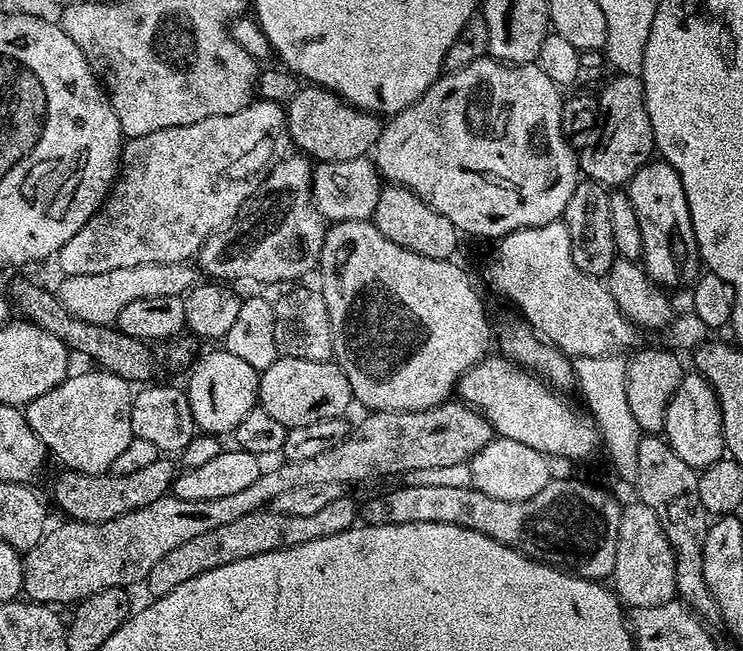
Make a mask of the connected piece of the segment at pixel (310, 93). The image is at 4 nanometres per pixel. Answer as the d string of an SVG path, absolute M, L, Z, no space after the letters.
M304 86L298 94L294 94L292 101L286 106L286 115L288 118L288 138L294 145L297 144L299 151L303 155L316 162L329 160L330 162L346 162L350 158L359 156L368 156L373 151L380 137L382 120L377 113L364 112L360 108L349 104L347 100L329 92L327 88L319 86Z

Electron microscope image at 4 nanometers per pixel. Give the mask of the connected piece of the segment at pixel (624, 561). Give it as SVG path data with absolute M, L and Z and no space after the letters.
M639 502L624 504L618 518L618 550L614 554L611 587L629 609L662 606L677 599L674 582L674 550L658 522L658 514Z

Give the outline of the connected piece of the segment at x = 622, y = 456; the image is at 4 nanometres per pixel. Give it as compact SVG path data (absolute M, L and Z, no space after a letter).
M620 354L577 356L572 360L574 384L584 395L583 407L596 424L599 443L608 451L608 460L616 467L617 474L632 482L638 470L638 442L642 433L626 398L627 369L628 360Z

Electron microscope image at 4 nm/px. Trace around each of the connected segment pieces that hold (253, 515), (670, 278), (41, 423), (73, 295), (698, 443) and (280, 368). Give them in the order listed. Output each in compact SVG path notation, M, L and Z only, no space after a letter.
M348 494L306 518L278 514L271 510L251 512L246 514L246 518L237 518L227 526L206 530L206 534L198 534L198 538L190 538L190 542L174 546L174 550L165 554L154 566L154 570L150 570L146 581L149 597L170 594L174 586L182 586L182 582L190 582L190 578L198 578L198 574L206 570L218 570L218 566L230 566L230 562L242 562L242 558L254 558L258 554L270 554L274 550L302 546L302 542L330 538L330 534L342 534L346 529L353 527L357 520L358 504L355 504Z
M659 158L649 160L628 181L626 191L634 214L638 218L638 226L642 234L642 250L640 251L642 267L649 279L665 289L676 288L679 284L691 285L701 275L702 261L700 247L694 234L694 222L690 218L690 206L686 202L686 190L682 190L682 178L678 178L674 166L670 166L665 160Z
M103 370L92 371L96 372L80 372L77 376L76 373L69 374L61 384L54 386L54 390L46 390L46 394L23 405L22 411L30 430L45 444L47 451L53 457L56 455L64 463L65 469L102 476L111 473L114 458L118 458L118 454L122 454L122 450L126 450L126 446L130 446L130 442L134 439L130 426L134 388L129 381L123 380L118 374Z
M191 263L151 264L150 266L126 266L126 270L110 270L110 274L82 274L64 276L58 295L72 316L91 324L115 325L118 314L138 298L183 297L188 289L196 287L198 272Z
M686 374L680 379L678 390L674 390L670 398L670 406L666 406L662 435L674 454L678 454L678 458L682 458L682 462L691 468L703 470L725 459L722 410L710 382L703 374Z
M280 356L260 373L259 407L264 408L266 414L278 418L287 429L343 417L348 404L352 403L350 382L346 382L346 374L334 362L310 362L306 358Z

